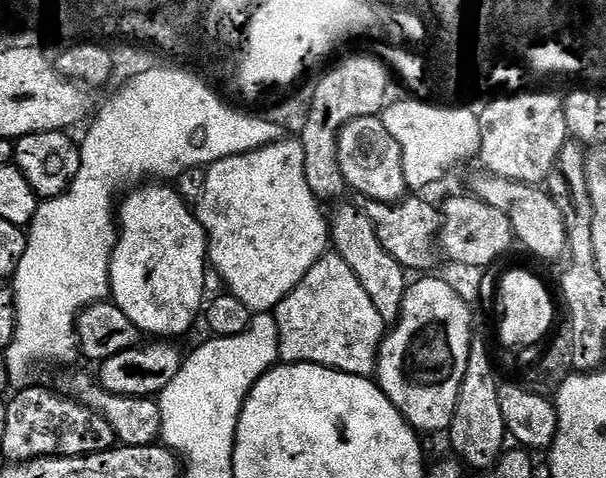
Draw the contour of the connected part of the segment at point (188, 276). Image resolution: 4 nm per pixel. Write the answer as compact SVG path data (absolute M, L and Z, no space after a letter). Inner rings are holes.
M148 182L123 197L118 208L118 239L112 250L108 275L110 300L118 305L126 318L130 318L130 322L134 322L134 326L140 328L141 333L148 335L149 332L152 338L176 338L172 336L180 336L191 330L206 300L204 264L206 268L208 263L208 235L200 225L200 217L193 209L192 212L188 209L187 202L172 186Z

